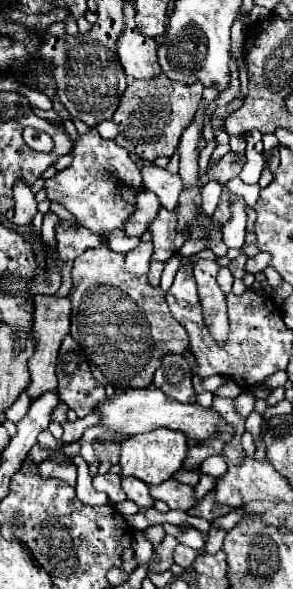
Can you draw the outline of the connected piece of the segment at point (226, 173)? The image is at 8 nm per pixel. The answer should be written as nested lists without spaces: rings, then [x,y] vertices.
[[[228,152],[216,164],[208,164],[206,176],[198,178],[198,186],[206,186],[212,180],[216,180],[218,184],[226,184],[226,182],[230,182],[232,178],[239,175],[245,163],[246,157],[244,154]]]

